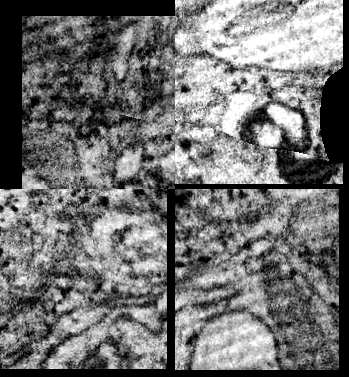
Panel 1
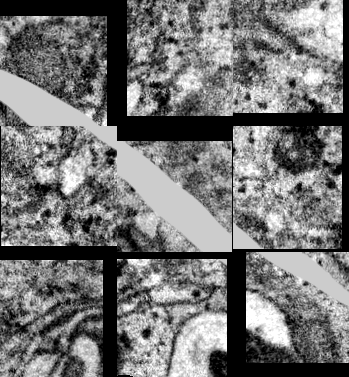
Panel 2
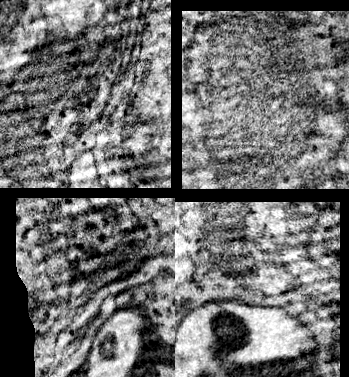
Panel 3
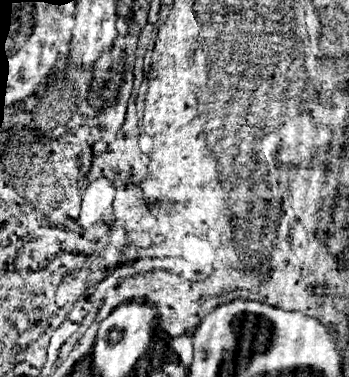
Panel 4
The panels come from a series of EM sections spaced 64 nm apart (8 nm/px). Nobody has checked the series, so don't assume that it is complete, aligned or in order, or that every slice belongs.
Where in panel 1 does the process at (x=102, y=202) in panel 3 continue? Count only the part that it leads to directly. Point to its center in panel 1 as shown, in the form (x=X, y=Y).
(x=130, y=161)

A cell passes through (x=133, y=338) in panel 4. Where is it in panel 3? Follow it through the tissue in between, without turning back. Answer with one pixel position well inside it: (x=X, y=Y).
(x=116, y=345)

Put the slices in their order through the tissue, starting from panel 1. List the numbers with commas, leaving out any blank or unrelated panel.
1, 2, 3, 4

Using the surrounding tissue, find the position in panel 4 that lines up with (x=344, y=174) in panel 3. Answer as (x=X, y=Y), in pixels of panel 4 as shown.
(x=335, y=141)

